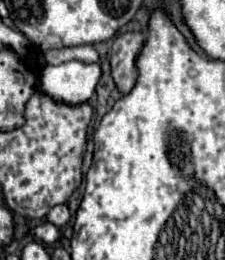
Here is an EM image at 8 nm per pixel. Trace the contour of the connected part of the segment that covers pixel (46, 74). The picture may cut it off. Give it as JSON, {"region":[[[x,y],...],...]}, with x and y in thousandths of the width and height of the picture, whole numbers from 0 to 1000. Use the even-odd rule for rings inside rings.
{"region":[[[293,235],[276,250],[213,250],[178,281],[178,342],[213,358],[222,373],[249,373],[249,388],[284,388],[293,404],[356,404],[356,388],[391,388],[418,358],[418,335],[436,327],[444,304],[444,250],[409,242],[382,250],[364,235]]]}

